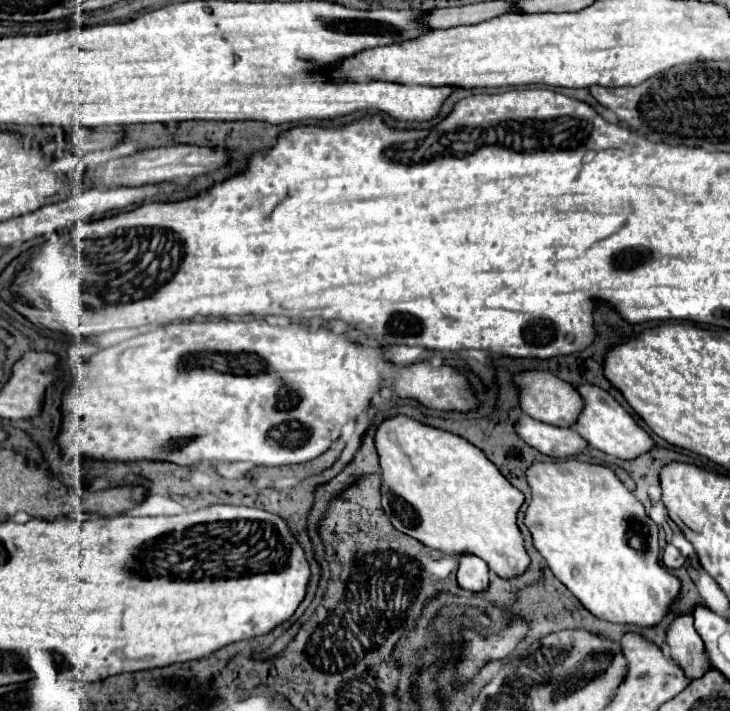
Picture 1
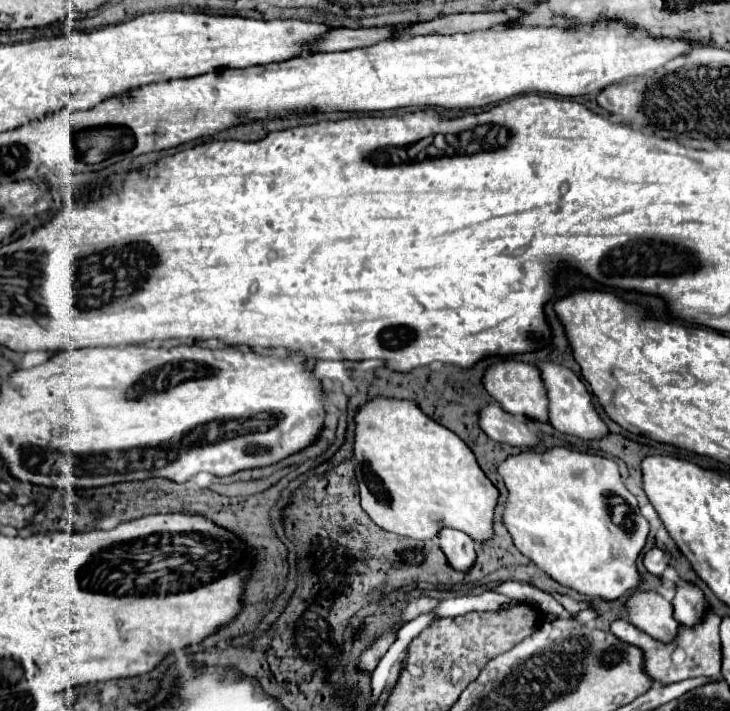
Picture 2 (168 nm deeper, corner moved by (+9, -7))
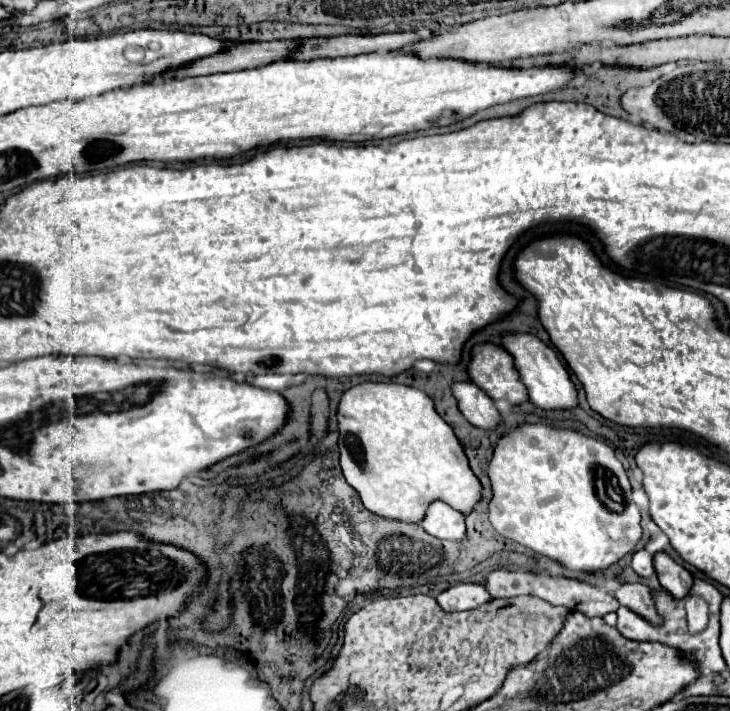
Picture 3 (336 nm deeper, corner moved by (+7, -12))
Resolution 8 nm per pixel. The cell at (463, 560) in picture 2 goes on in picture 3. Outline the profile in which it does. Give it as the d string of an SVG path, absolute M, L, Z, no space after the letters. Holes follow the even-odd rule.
M434 500L428 506L428 512L422 520L422 528L442 540L464 540L466 526L464 526L464 514L454 510L442 500Z

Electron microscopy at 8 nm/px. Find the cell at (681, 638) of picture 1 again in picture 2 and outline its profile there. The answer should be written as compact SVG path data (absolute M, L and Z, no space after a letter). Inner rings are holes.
M636 591L628 603L628 619L634 627L656 641L670 643L676 639L680 625L674 619L674 607L660 593Z

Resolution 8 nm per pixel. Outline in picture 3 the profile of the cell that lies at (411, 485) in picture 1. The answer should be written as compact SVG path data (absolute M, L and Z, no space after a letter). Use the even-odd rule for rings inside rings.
M362 382L346 390L338 402L338 446L340 468L348 484L360 494L364 506L384 518L422 522L430 500L446 500L458 512L468 514L480 498L480 482L470 472L466 454L454 430L434 410L434 402L418 388L396 382Z

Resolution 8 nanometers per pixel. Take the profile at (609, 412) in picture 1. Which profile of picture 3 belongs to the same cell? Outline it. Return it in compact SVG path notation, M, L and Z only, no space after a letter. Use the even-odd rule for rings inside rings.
M506 334L502 346L514 356L514 368L520 376L520 382L526 386L530 400L540 408L572 408L576 406L576 390L570 382L568 372L556 358L554 350L548 348L540 338L532 334Z

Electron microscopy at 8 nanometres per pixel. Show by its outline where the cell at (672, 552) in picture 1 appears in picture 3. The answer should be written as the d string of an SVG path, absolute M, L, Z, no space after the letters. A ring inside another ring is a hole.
M638 550L632 554L632 562L630 562L632 570L638 574L638 576L644 576L648 578L652 572L654 572L654 562L652 562L652 554L648 550Z

